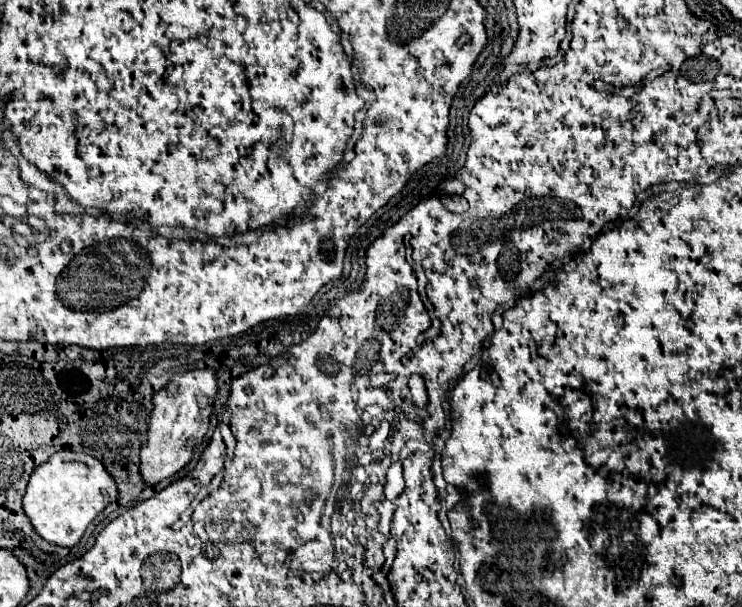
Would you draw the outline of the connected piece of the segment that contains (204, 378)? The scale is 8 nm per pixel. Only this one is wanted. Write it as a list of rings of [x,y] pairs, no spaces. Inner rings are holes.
[[[210,368],[174,374],[170,384],[154,394],[150,432],[140,454],[140,462],[142,462],[140,474],[146,480],[146,484],[154,486],[164,478],[174,476],[192,460],[196,446],[202,444],[208,432],[216,398],[218,398],[218,380],[216,380],[216,372]]]

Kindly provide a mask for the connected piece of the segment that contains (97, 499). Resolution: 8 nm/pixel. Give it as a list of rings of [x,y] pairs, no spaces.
[[[62,450],[62,452],[56,452],[48,462],[34,468],[22,504],[32,526],[44,540],[58,546],[74,546],[84,534],[86,526],[108,504],[116,500],[118,500],[116,482],[106,472],[100,460],[88,454]]]

